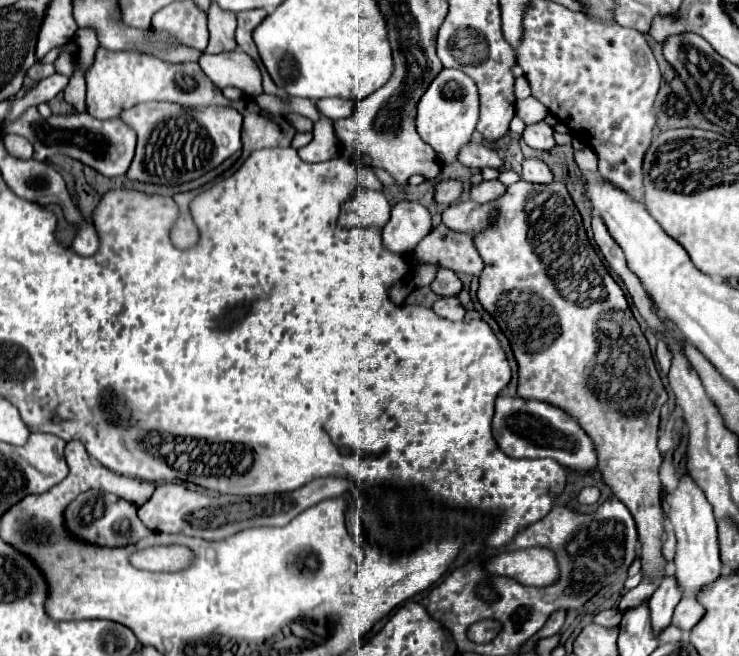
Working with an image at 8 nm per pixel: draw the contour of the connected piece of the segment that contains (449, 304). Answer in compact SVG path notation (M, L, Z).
M440 298L434 308L432 308L438 316L448 318L448 320L462 320L464 318L464 308L460 304L458 298Z

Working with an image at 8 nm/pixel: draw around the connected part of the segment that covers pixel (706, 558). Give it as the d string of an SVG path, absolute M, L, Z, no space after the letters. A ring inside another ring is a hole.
M686 474L678 480L678 486L672 492L664 492L664 498L670 504L668 518L674 526L678 548L676 548L676 578L684 592L684 596L694 596L704 584L716 580L722 572L720 552L718 552L718 532L716 532L716 518L712 512L710 502L706 500L704 492L696 486L696 482Z

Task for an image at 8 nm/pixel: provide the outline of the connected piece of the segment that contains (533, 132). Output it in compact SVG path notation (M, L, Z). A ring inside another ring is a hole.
M546 122L530 124L524 130L524 142L534 150L552 150L556 146L554 130Z

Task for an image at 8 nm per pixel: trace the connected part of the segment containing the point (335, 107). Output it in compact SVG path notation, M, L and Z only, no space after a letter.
M322 98L316 102L316 108L320 110L322 116L326 116L330 120L340 120L340 118L348 118L352 114L354 102L344 100L344 98Z

